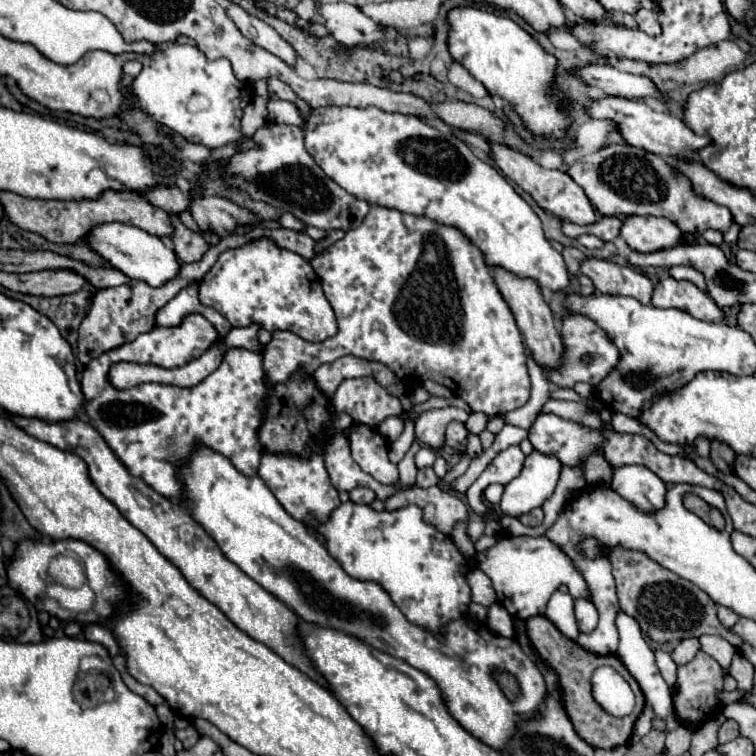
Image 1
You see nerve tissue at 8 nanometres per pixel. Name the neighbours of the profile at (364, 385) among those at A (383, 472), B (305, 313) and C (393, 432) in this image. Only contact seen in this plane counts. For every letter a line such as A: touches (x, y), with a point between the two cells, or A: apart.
A: touches (364, 424)
B: apart
C: touches (387, 418)

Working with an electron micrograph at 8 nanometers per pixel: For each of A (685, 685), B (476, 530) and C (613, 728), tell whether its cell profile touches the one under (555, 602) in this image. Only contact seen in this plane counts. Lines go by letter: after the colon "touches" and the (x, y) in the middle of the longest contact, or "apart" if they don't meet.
A: apart
B: apart
C: touches (559, 629)

